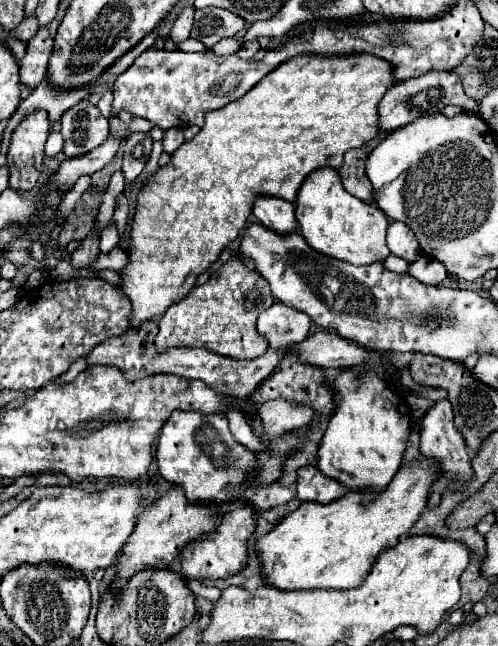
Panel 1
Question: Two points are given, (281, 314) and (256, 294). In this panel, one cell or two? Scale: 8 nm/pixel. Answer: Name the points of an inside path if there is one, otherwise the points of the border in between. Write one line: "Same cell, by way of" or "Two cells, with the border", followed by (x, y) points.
Two cells, with the border (270, 346), (265, 334), (259, 333), (257, 329), (257, 319), (276, 300)

